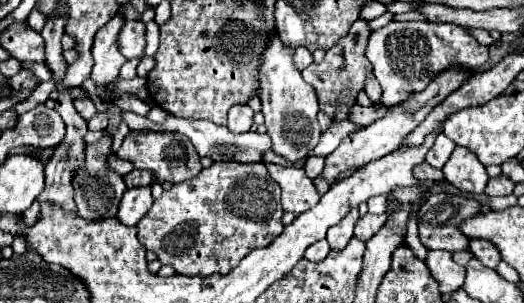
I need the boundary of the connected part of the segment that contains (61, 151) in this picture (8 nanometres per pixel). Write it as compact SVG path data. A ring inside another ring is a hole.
M59 84L57 90L59 90L59 98L57 98L57 104L55 104L55 110L59 112L59 116L65 120L67 124L67 134L63 138L61 144L57 144L53 148L53 154L45 166L45 190L37 196L37 200L31 204L31 208L27 212L23 212L23 220L27 226L33 226L39 216L41 216L41 202L51 202L59 208L63 208L65 212L69 214L75 214L77 212L77 206L75 206L75 200L73 200L73 194L75 194L75 188L73 188L73 178L75 178L75 172L81 170L85 166L85 134L87 134L87 122L77 114L75 106L73 106L73 100L71 96L65 92L65 84Z

